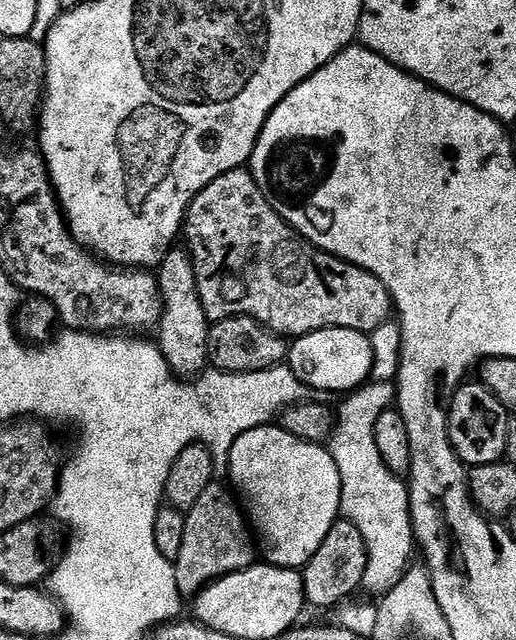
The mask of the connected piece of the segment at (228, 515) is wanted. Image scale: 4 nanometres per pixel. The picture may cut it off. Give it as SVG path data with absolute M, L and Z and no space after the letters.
M215 482L208 483L186 513L185 535L175 561L175 585L180 595L198 595L204 587L229 573L243 571L256 561L255 542L238 503Z

